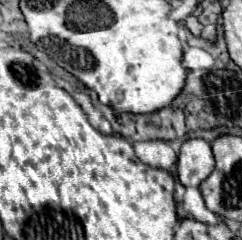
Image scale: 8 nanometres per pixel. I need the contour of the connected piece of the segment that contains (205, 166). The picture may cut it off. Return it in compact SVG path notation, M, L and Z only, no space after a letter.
M202 138L186 140L180 148L176 166L178 166L178 178L184 186L198 186L214 168L210 142Z

